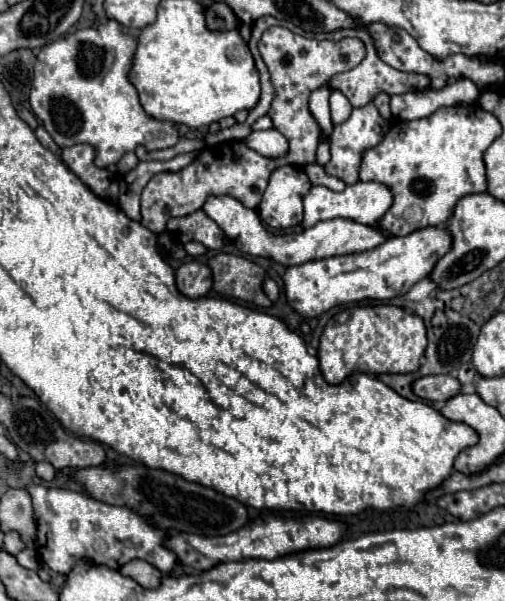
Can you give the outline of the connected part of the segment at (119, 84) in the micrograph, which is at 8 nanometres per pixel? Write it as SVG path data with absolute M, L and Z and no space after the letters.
M106 20L98 28L76 30L40 50L34 64L30 106L60 148L92 144L96 148L94 164L106 168L126 152L134 152L136 146L162 150L178 142L178 126L148 116L140 104L128 78L134 52L136 34L124 32L116 20Z

